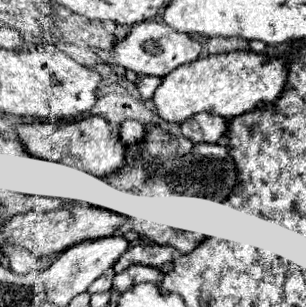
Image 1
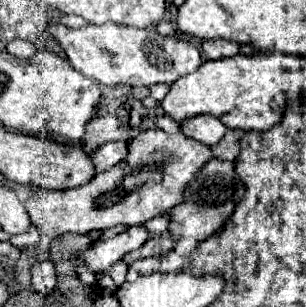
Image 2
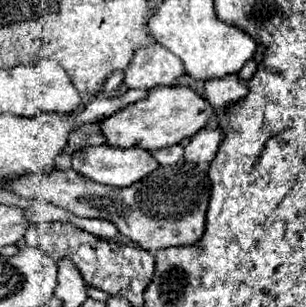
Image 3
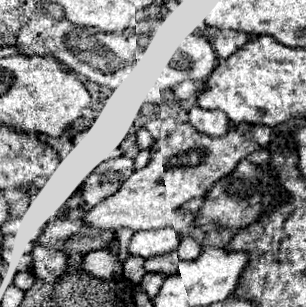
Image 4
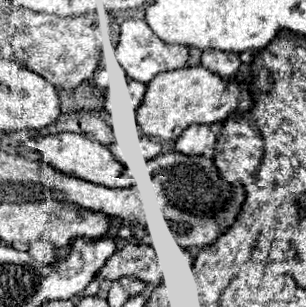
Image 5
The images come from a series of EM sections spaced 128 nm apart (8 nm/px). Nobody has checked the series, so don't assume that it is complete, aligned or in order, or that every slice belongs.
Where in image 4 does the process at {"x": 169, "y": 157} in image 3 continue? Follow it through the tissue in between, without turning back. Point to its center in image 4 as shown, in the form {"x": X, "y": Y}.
{"x": 101, "y": 184}

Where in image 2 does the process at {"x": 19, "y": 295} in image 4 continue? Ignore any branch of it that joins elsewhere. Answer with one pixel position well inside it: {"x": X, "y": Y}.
{"x": 1, "y": 289}

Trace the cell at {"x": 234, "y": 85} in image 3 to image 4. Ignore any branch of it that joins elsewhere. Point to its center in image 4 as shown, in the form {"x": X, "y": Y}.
{"x": 225, "y": 43}

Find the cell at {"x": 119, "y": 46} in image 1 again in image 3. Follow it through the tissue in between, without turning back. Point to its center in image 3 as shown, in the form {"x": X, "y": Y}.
{"x": 153, "y": 65}

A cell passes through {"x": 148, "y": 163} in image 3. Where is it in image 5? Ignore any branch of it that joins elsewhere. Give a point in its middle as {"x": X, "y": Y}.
{"x": 81, "y": 158}

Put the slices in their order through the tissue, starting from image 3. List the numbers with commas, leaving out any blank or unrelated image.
3, 5, 1, 2, 4

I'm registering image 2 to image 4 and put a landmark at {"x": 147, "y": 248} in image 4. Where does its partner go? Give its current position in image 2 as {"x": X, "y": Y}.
{"x": 137, "y": 239}

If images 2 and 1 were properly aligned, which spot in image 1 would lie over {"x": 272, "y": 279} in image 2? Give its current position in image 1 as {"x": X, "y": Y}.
{"x": 268, "y": 290}

